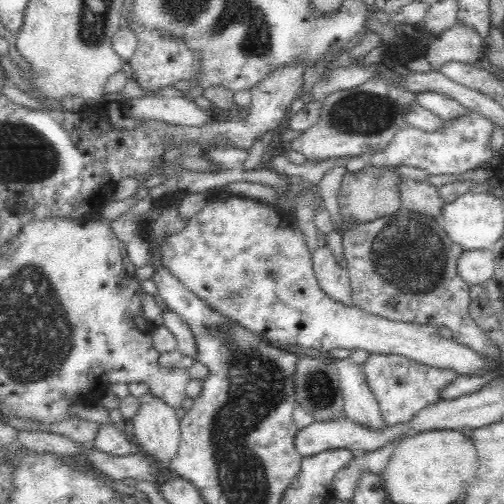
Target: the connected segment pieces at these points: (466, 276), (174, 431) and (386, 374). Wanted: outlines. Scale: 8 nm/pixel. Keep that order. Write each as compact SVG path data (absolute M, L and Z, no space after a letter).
M491 249L466 250L457 262L458 275L470 286L493 278L495 257Z
M147 393L139 397L136 414L127 423L134 442L164 468L175 458L181 428L175 409L162 399Z
M370 353L362 367L367 384L378 401L382 418L387 426L406 424L416 416L419 410L442 400L440 390L452 384L458 376L458 373L452 369L434 368L416 362L407 356L395 354Z

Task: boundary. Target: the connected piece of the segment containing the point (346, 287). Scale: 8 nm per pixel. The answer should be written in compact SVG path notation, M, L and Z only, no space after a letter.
M328 246L314 250L311 260L320 290L339 303L352 305L352 291L346 265L335 261Z

